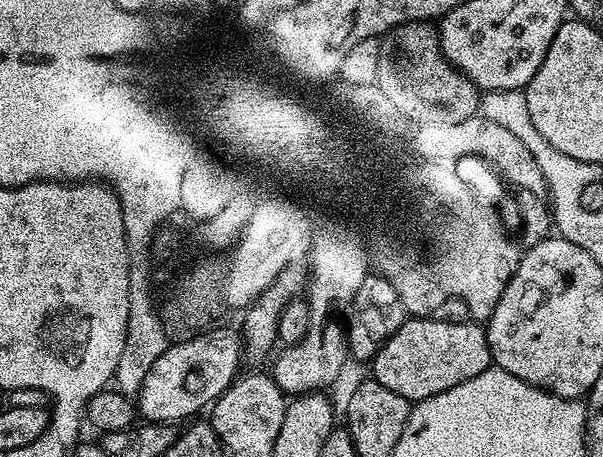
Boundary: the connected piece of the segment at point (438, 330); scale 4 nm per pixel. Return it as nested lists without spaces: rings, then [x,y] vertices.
[[[408,318],[402,327],[381,346],[370,361],[371,375],[386,390],[402,394],[409,402],[434,398],[442,390],[451,390],[478,378],[482,370],[493,367],[488,333],[479,323],[459,324],[441,318]]]

